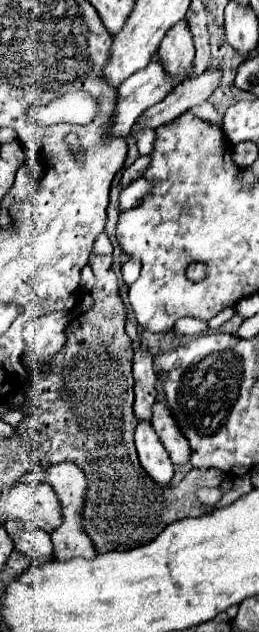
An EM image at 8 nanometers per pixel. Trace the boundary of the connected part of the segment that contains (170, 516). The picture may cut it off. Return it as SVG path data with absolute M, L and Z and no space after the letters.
M110 255L90 259L96 275L96 287L90 293L94 305L68 323L66 343L32 381L38 433L40 437L48 437L42 443L46 459L36 463L36 471L48 463L72 461L86 473L88 495L82 515L98 553L140 547L150 543L170 523L204 515L196 491L200 487L216 487L224 479L224 473L218 469L192 469L176 487L162 487L140 469L134 447L138 421L132 411L134 351L124 331L126 307L118 295L118 279L110 265Z

